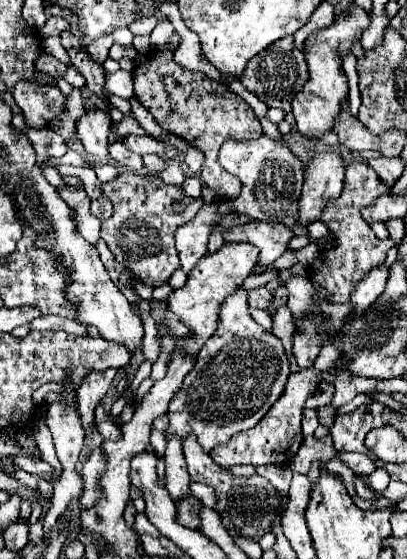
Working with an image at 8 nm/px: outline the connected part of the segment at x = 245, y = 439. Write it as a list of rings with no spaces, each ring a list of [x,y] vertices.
[[[333,335],[333,339],[329,339],[329,343],[323,343],[323,349],[319,353],[319,357],[315,359],[313,367],[303,369],[299,373],[291,373],[287,383],[285,383],[285,395],[281,395],[281,399],[269,409],[269,415],[265,415],[265,419],[261,419],[261,423],[257,423],[257,427],[233,437],[231,441],[215,447],[211,451],[211,457],[217,465],[221,467],[233,467],[233,465],[243,465],[243,463],[251,463],[251,465],[283,465],[289,463],[293,459],[293,455],[297,453],[301,441],[303,441],[303,433],[301,433],[301,417],[303,417],[303,407],[305,401],[313,395],[313,391],[319,385],[319,377],[323,373],[329,373],[333,369],[333,359],[339,359],[341,355],[341,339],[345,335]]]

